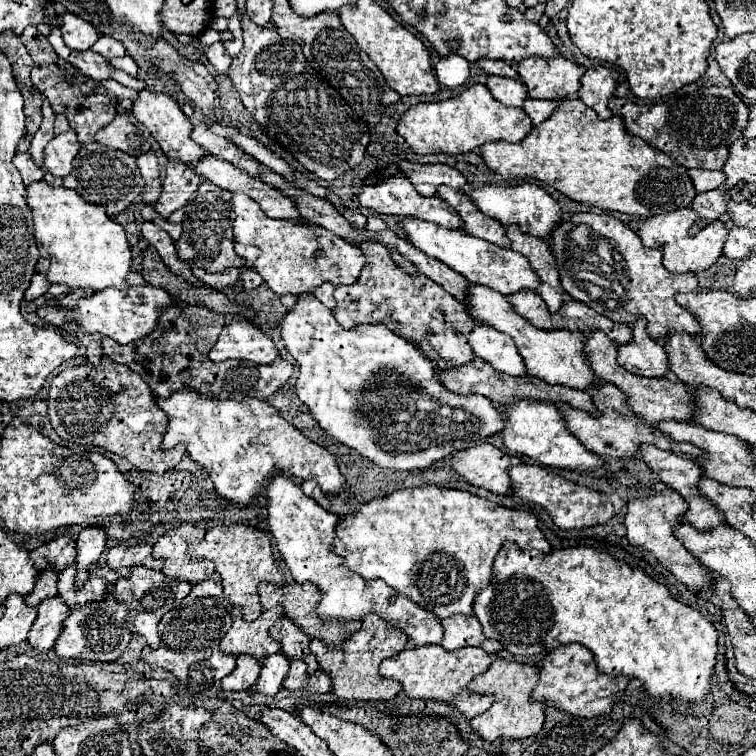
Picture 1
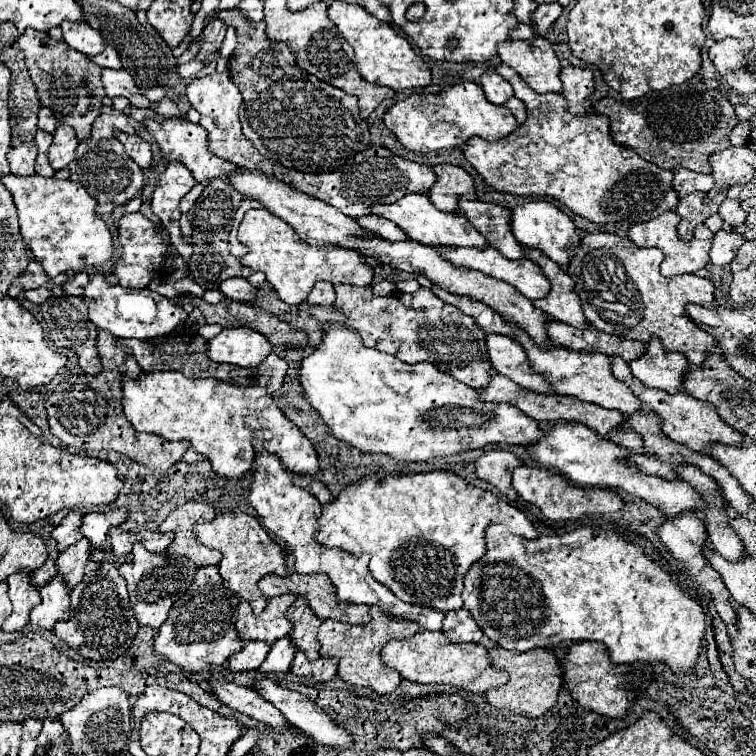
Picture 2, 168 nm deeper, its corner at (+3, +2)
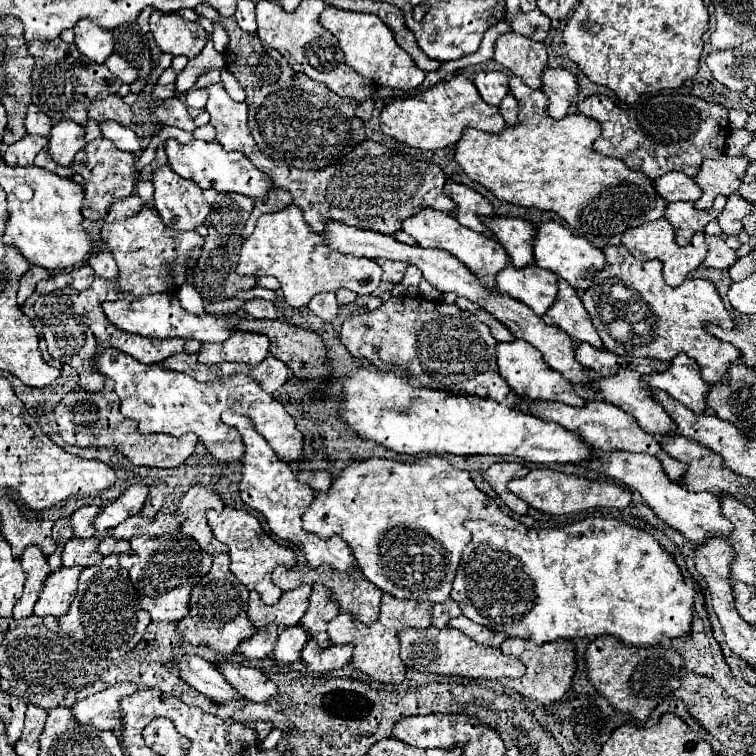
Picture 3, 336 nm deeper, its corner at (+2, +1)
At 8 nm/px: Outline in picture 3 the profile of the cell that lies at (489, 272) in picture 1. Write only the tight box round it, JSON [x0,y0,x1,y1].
[497,265,559,317]

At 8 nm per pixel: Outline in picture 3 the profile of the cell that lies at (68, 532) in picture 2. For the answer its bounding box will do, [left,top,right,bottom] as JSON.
[71,505,103,537]

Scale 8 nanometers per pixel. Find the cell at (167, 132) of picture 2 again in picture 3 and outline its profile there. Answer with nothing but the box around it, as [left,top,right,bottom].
[165,139,273,199]

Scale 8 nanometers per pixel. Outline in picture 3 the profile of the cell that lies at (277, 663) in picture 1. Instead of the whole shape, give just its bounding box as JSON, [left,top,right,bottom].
[273,625,307,665]

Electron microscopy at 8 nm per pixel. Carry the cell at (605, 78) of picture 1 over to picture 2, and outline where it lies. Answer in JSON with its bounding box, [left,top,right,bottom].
[560,66,594,116]

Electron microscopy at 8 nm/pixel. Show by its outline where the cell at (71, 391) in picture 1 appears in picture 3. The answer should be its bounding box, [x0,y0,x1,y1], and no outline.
[55,389,199,467]

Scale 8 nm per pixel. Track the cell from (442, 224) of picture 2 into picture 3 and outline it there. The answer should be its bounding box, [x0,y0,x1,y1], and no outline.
[403,209,509,291]

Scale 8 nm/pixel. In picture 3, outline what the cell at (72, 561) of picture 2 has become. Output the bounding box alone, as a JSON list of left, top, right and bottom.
[63,537,103,567]

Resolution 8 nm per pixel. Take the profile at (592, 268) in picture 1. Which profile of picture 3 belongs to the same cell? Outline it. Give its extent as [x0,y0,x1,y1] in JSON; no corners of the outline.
[581,245,739,385]

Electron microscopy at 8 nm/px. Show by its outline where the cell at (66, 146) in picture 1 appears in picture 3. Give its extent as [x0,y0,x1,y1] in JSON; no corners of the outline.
[47,119,85,167]

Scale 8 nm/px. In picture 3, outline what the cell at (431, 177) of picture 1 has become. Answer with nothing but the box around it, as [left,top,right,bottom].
[445,181,493,233]

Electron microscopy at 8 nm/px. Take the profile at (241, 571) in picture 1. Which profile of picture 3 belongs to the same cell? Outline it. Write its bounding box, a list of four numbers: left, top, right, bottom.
[207,507,295,605]

